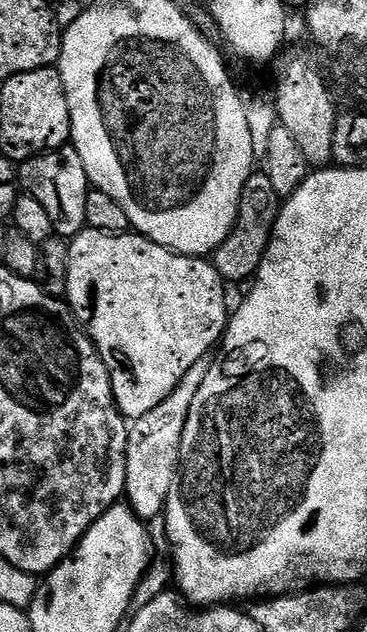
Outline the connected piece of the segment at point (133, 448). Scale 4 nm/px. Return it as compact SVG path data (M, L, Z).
M202 359L195 362L191 371L183 375L183 379L147 415L136 418L129 425L129 442L127 443L127 479L124 496L134 515L146 523L160 518L165 511L165 504L171 495L171 487L177 481L181 464L181 444L183 443L183 427L187 427L187 415L191 411L191 403L195 403L195 395L199 387L203 387L203 379L207 379L210 362Z

